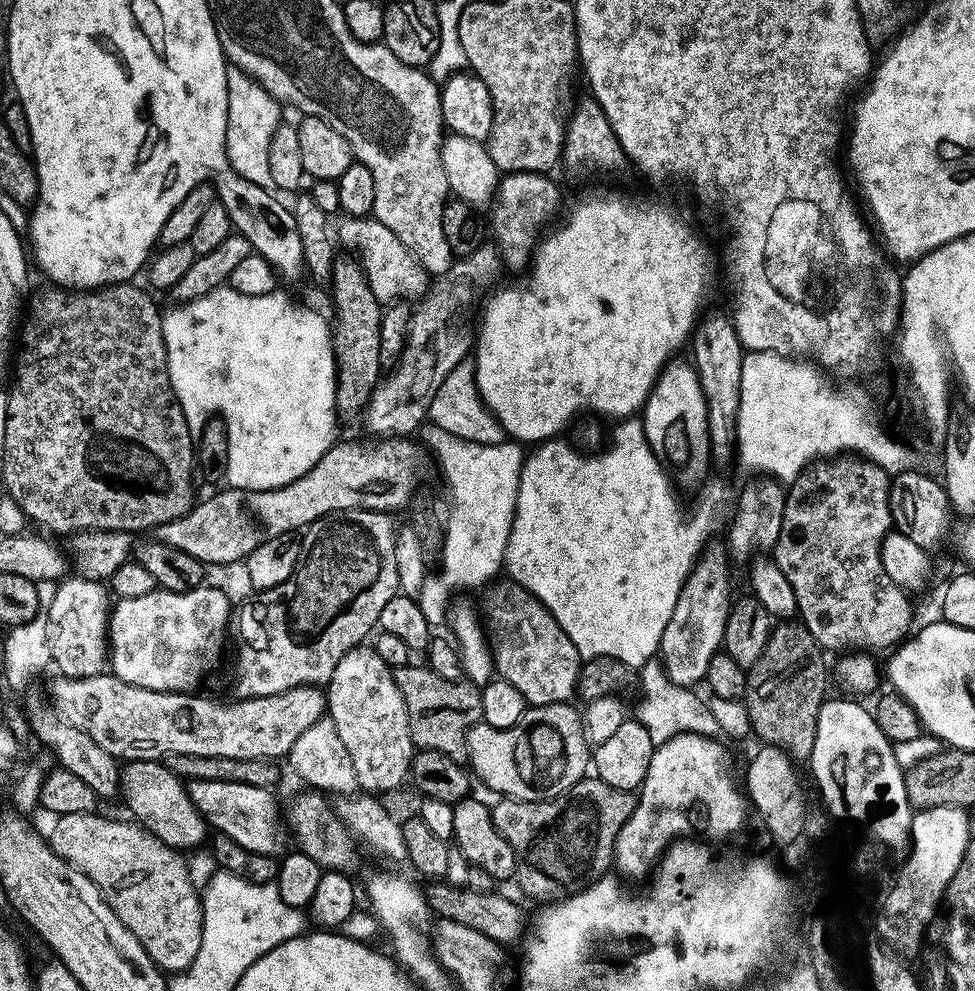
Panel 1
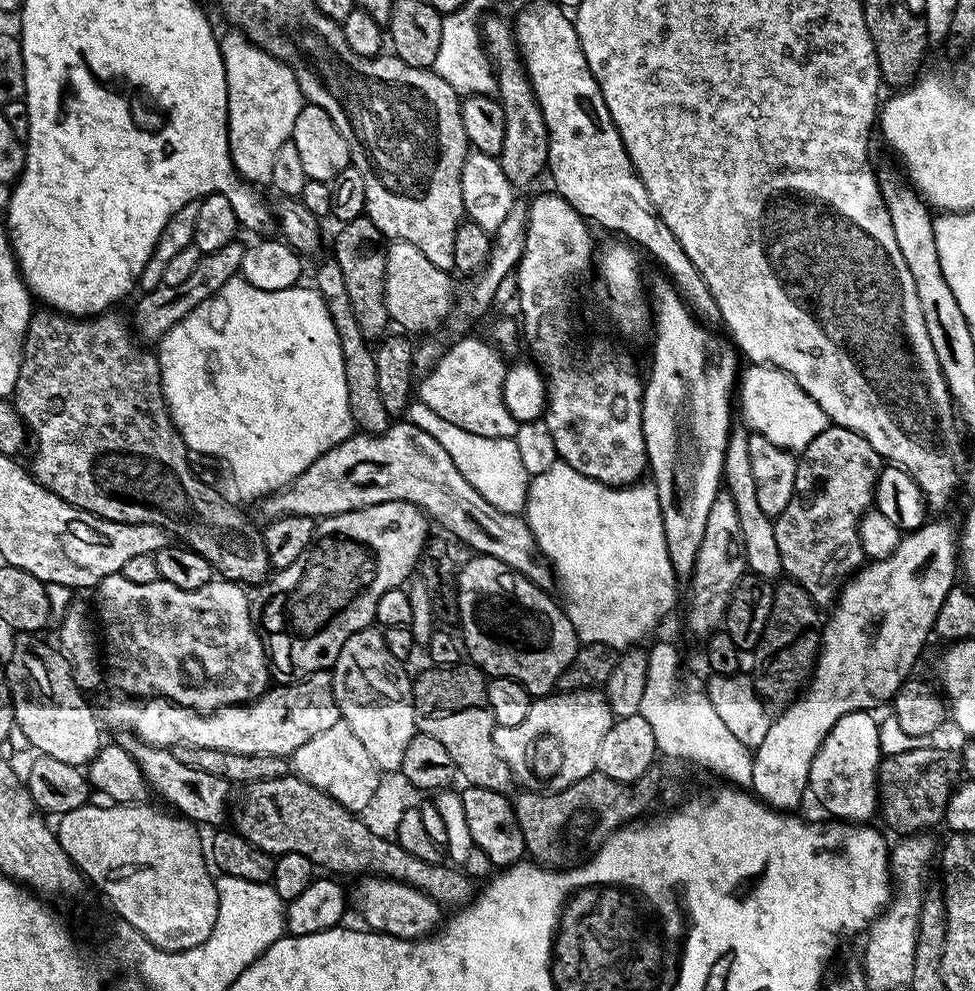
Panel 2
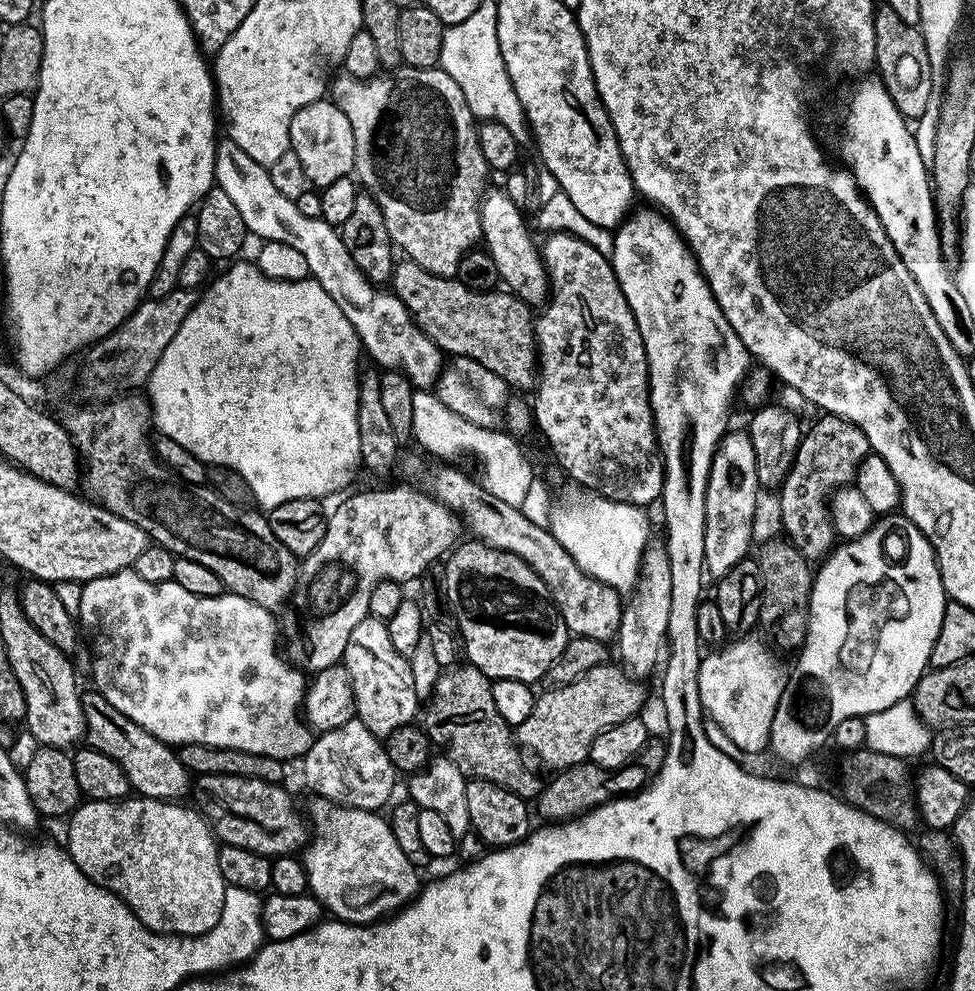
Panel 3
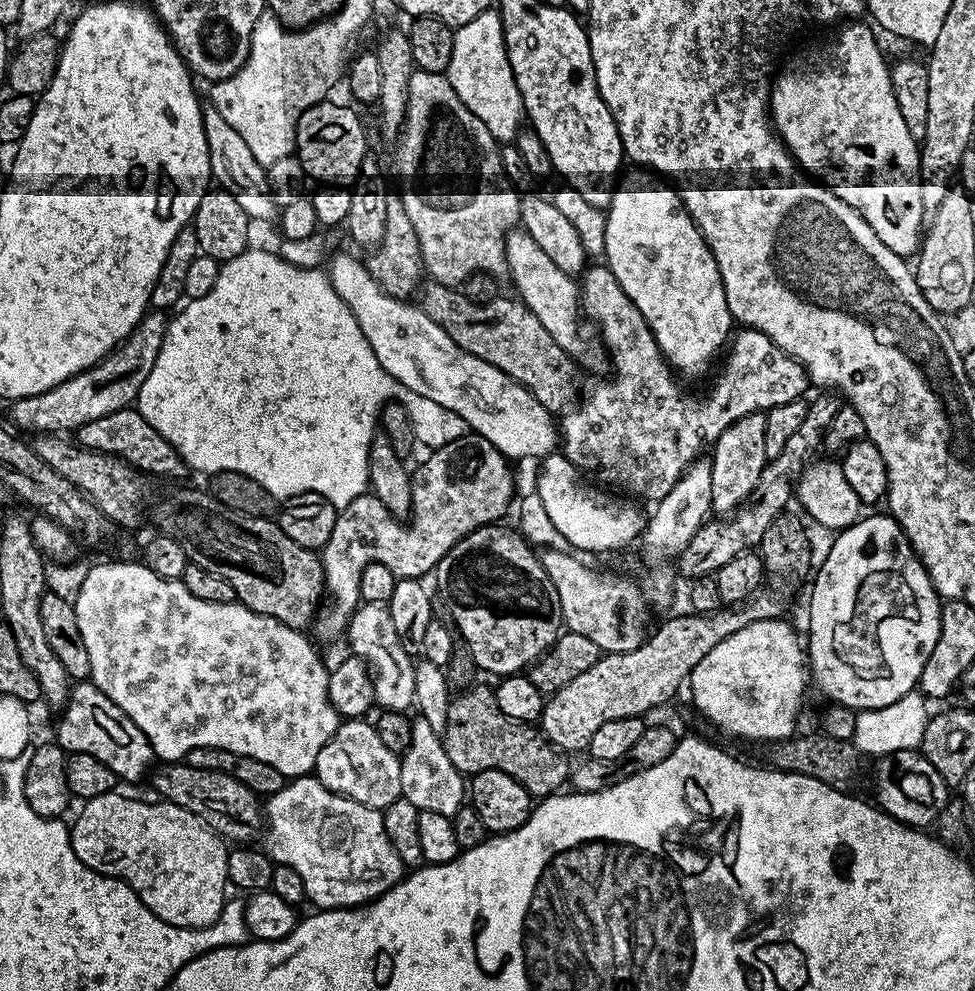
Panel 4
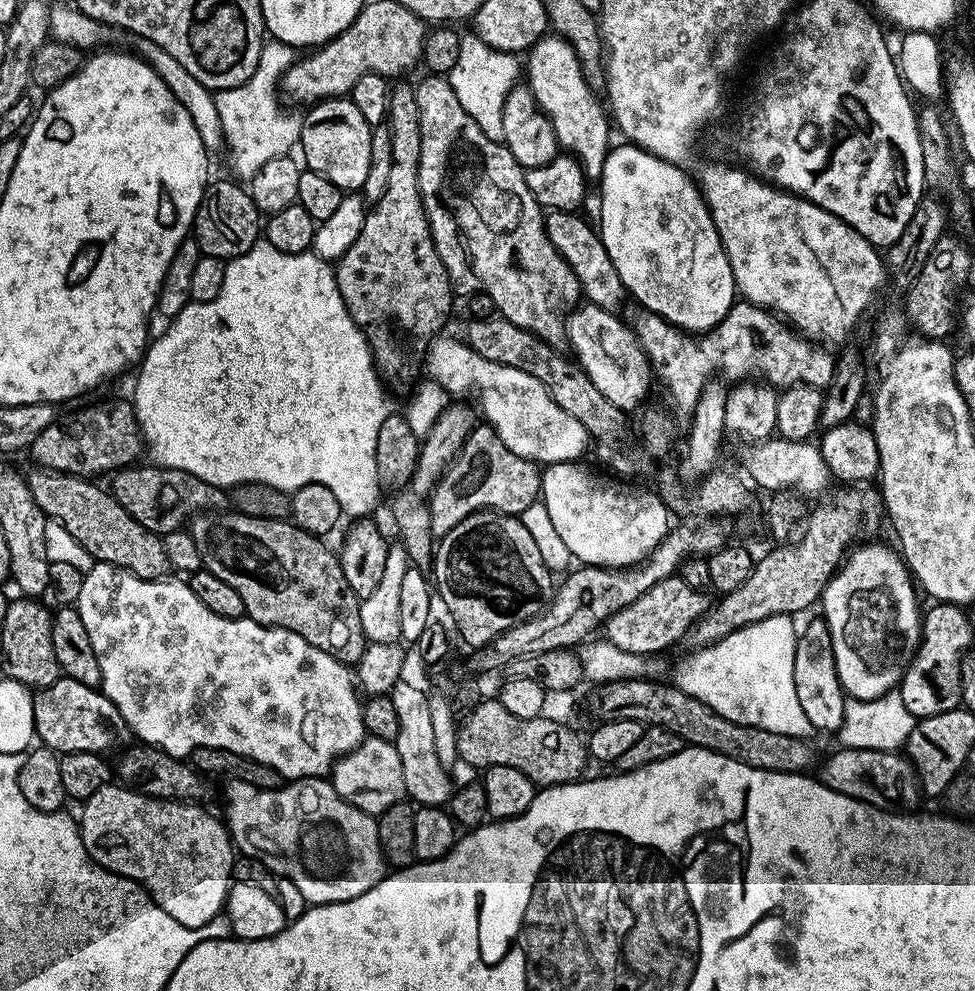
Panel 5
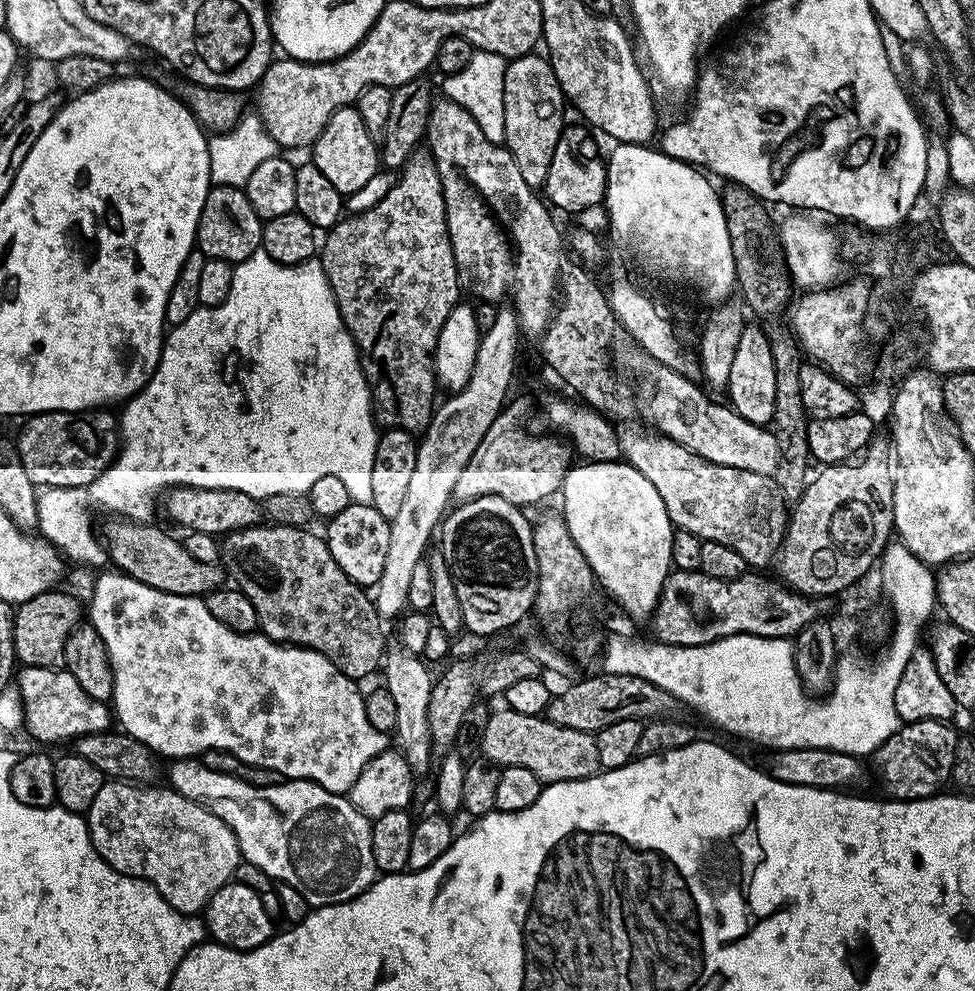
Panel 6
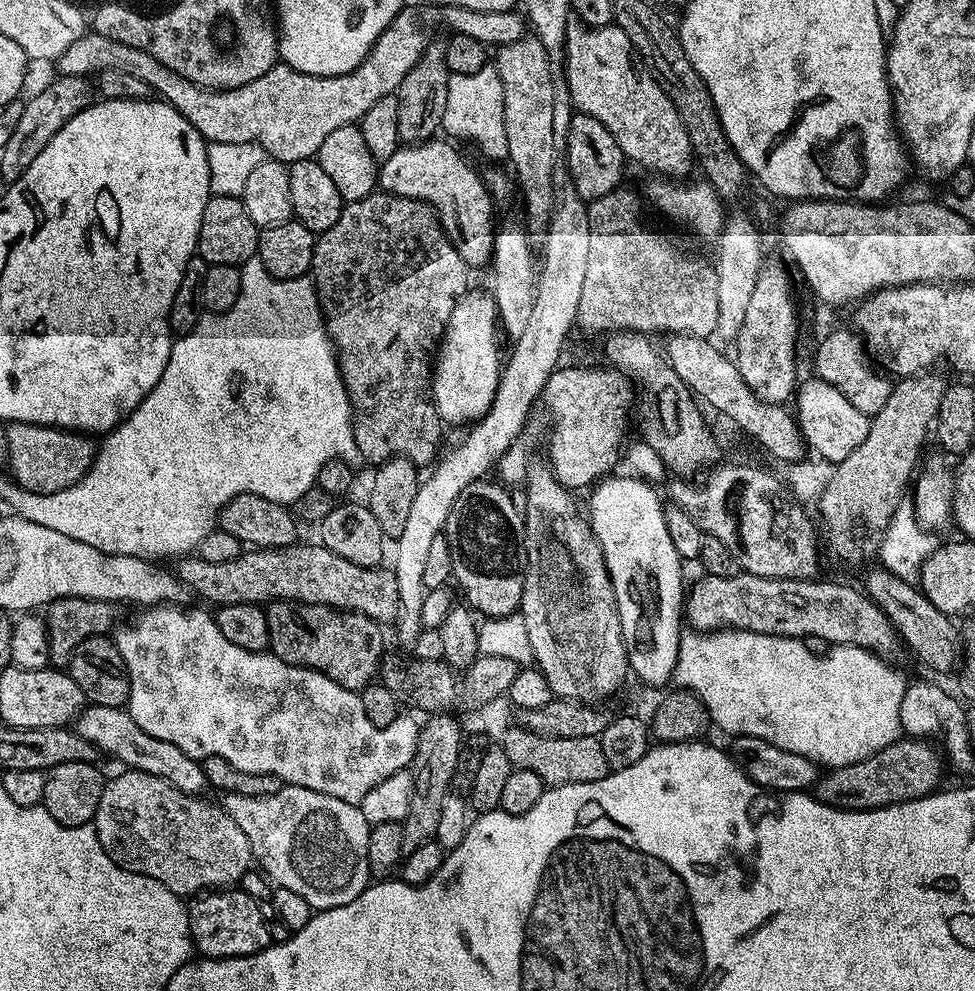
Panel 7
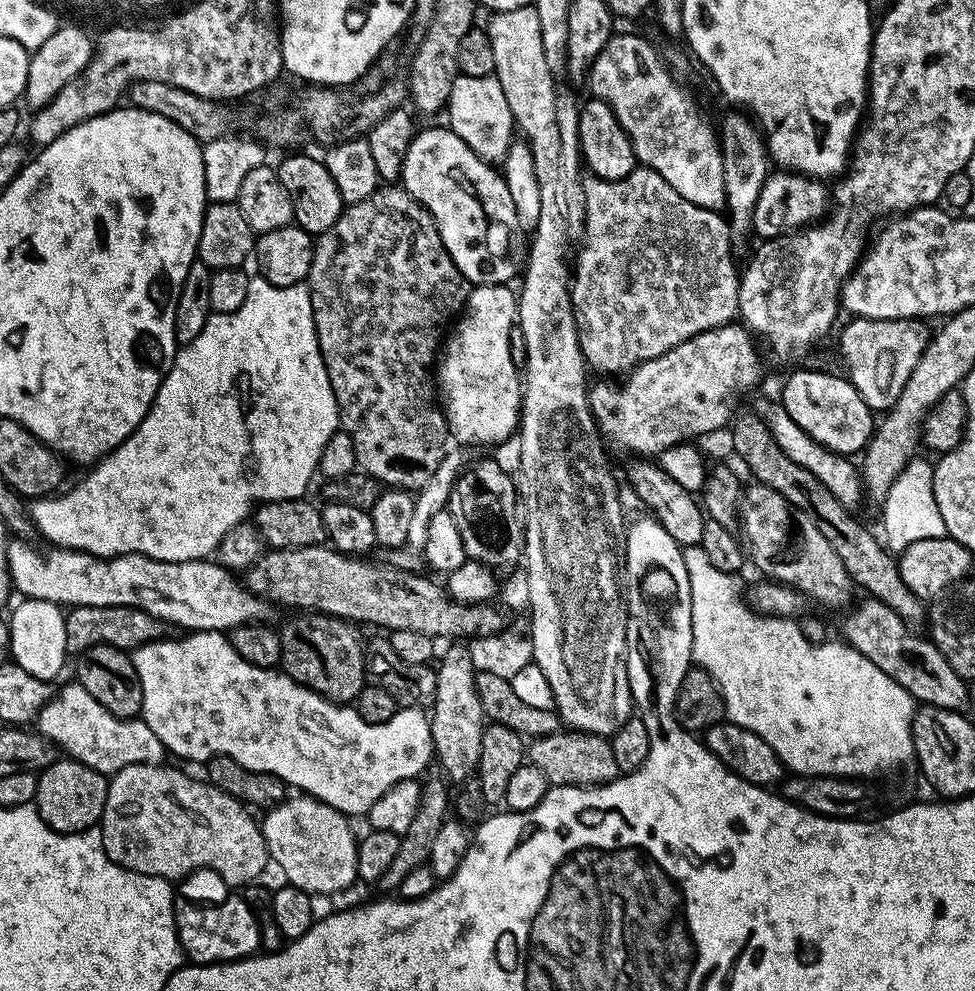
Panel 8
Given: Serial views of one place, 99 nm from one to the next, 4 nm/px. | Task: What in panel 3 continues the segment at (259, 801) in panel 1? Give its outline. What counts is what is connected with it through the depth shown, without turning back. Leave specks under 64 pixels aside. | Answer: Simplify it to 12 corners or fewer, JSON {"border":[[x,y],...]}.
{"border":[[85,691],[87,747],[114,758],[133,793],[179,801],[190,773],[154,734]]}

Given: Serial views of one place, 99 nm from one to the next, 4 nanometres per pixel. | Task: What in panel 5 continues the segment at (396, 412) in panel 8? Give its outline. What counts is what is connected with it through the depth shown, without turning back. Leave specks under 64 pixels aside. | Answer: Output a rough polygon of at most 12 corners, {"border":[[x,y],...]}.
{"border":[[411,83],[389,91],[386,194],[335,261],[376,371],[411,386],[380,327],[435,337],[454,293],[420,196]]}

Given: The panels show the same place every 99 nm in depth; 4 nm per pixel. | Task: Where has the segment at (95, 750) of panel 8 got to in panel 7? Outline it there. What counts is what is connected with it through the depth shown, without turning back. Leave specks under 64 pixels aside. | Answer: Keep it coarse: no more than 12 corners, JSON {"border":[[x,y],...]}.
{"border":[[92,704],[74,727],[105,757],[205,791],[201,761],[146,734],[127,711]]}

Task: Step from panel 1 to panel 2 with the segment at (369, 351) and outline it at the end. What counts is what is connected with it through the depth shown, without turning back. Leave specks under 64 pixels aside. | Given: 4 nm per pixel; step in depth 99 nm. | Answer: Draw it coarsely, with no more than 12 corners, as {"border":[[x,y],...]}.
{"border":[[367,215],[340,224],[332,248],[365,338],[390,328],[386,238]]}

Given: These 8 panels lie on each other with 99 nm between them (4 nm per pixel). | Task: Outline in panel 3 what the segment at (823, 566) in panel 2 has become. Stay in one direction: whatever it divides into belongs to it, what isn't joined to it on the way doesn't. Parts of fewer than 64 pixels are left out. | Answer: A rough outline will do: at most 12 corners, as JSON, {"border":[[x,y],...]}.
{"border":[[827,414],[801,435],[782,485],[783,535],[809,562],[838,537],[830,501],[870,454]]}

